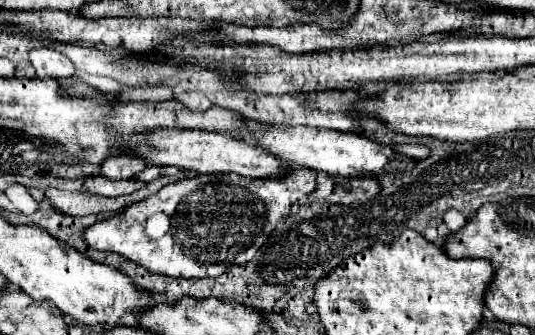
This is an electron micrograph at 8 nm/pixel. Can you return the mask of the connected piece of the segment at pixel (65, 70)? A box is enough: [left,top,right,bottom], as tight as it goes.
[29,48,75,78]

